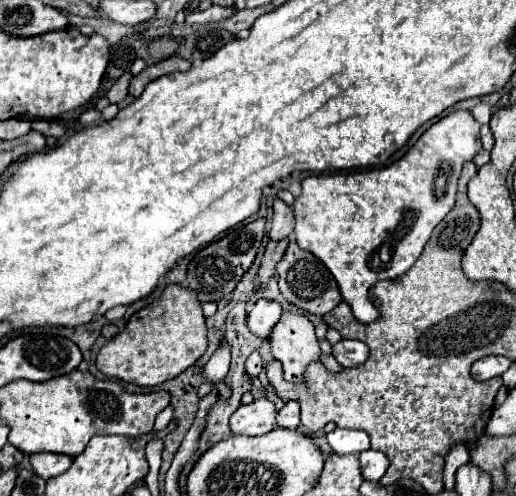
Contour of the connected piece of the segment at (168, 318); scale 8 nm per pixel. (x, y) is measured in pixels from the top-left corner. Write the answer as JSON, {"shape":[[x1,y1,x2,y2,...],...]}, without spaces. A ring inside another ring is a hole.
{"shape":[[168,285,162,297,130,317,126,327,98,353,96,367,108,378,154,387,192,367,208,347,202,303,190,289]]}

